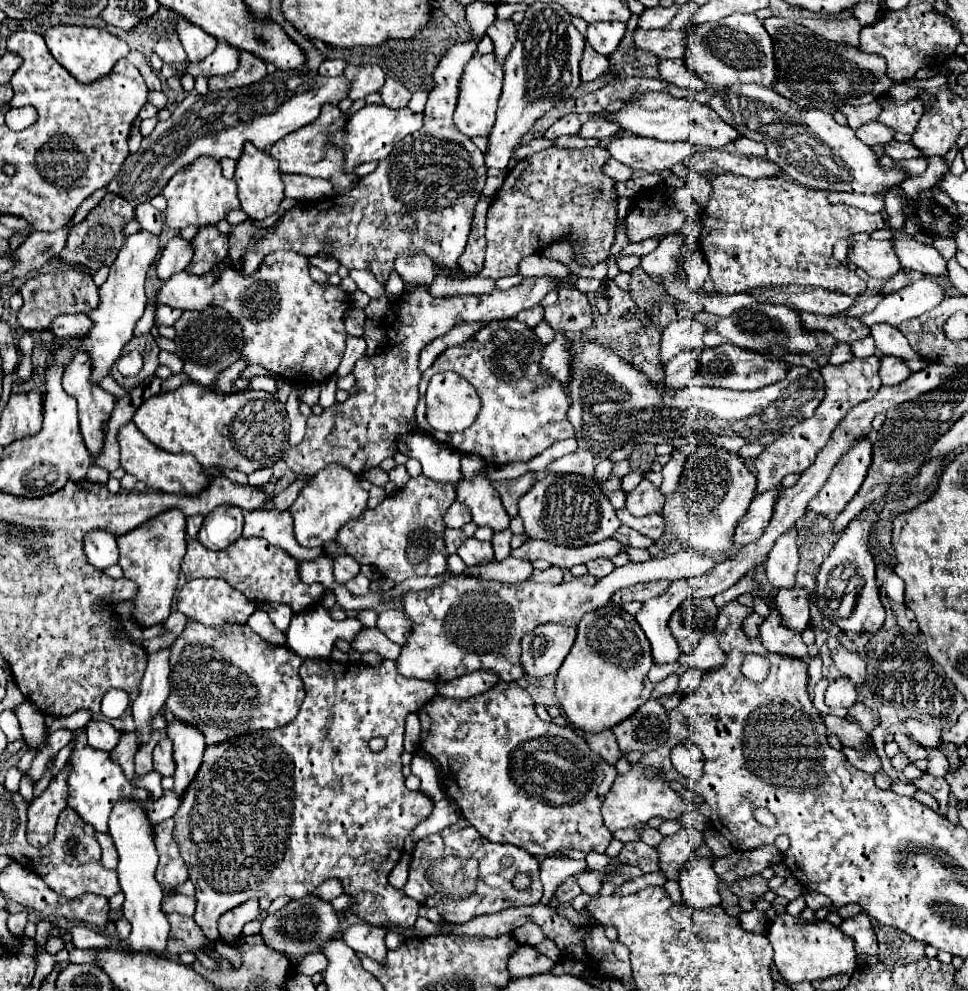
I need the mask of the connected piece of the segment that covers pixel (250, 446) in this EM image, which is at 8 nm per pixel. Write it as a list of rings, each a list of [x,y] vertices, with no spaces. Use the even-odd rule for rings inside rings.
[[[185,383],[175,391],[159,393],[143,401],[133,423],[163,451],[193,453],[205,467],[213,467],[213,459],[219,457],[221,467],[247,475],[271,467],[281,459],[281,451],[289,447],[289,417],[285,405],[267,391],[247,389],[223,395],[197,383]]]

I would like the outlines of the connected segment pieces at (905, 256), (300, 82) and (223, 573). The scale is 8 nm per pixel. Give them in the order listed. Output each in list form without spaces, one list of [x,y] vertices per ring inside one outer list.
[[[893,237],[891,243],[905,269],[933,277],[947,277],[947,261],[933,247],[917,241],[915,237]]]
[[[297,69],[269,71],[265,79],[239,89],[209,91],[207,95],[191,91],[183,103],[175,107],[171,119],[159,121],[155,131],[143,139],[139,151],[125,159],[121,173],[107,189],[131,203],[145,203],[159,195],[167,181],[199,155],[209,155],[217,161],[223,157],[239,159],[245,141],[265,151],[285,135],[313,123],[323,105],[337,105],[347,99],[347,95],[349,81],[345,81],[343,75],[323,77]]]
[[[241,537],[221,551],[205,549],[199,541],[187,541],[187,555],[181,561],[181,571],[188,580],[221,577],[237,591],[245,591],[245,597],[253,603],[285,603],[293,609],[293,613],[315,607],[325,593],[325,587],[321,587],[321,583],[301,583],[297,575],[297,559],[293,559],[287,551],[269,545],[265,539],[255,537]]]

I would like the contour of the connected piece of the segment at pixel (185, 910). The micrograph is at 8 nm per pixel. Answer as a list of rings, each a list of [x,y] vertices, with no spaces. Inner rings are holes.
[[[171,895],[165,897],[161,903],[161,909],[165,915],[169,913],[181,913],[181,915],[193,915],[195,913],[195,897],[187,897],[187,895]]]

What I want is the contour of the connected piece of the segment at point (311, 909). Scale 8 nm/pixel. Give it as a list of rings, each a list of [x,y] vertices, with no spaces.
[[[307,895],[305,899],[289,901],[281,911],[267,913],[261,919],[261,937],[265,939],[265,945],[269,949],[285,955],[301,959],[309,953],[321,951],[329,939],[335,939],[339,933],[339,917],[331,903],[325,903],[323,899],[317,899],[315,895]]]

